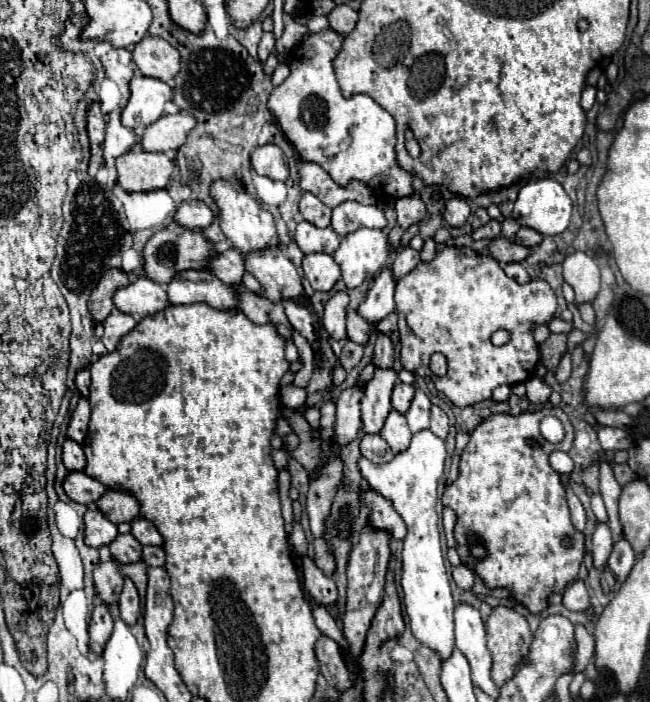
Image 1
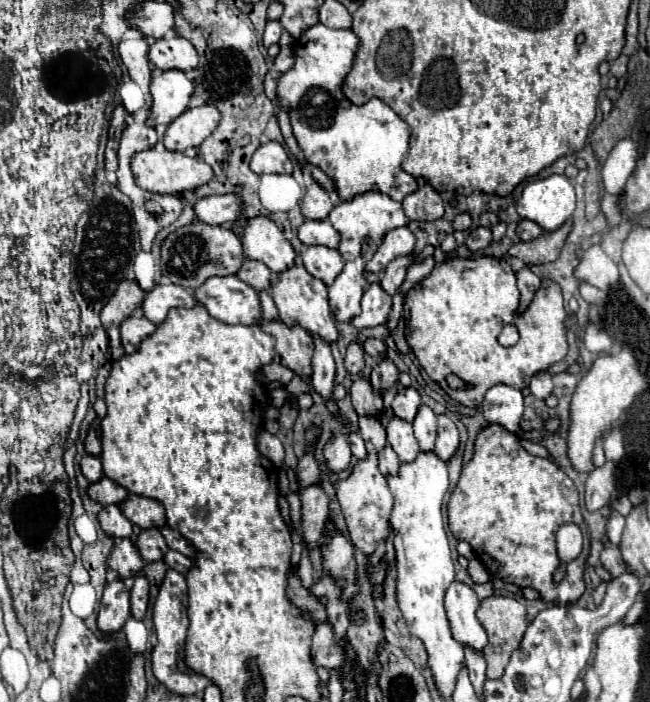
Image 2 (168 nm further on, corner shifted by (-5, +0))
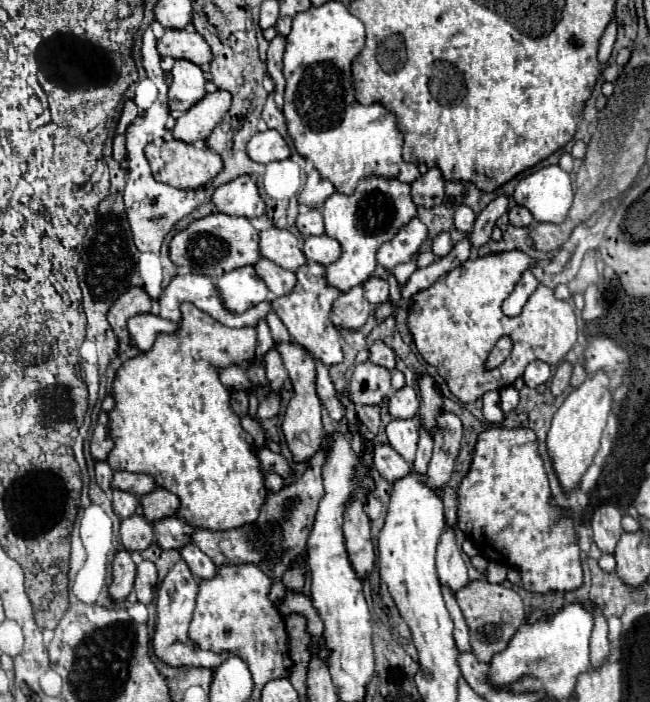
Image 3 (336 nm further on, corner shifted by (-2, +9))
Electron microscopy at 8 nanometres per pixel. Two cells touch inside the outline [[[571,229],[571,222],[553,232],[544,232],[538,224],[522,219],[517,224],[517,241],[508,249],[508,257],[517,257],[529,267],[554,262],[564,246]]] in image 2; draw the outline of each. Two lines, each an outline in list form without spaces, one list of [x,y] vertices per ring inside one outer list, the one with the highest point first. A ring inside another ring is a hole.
[[[522,219],[517,224],[517,240],[523,242],[532,241],[533,239],[540,237],[540,235],[543,235],[543,233],[544,231],[540,228],[540,226],[529,219]]]
[[[567,222],[557,231],[544,232],[543,235],[532,241],[517,240],[508,249],[507,255],[511,258],[521,259],[529,267],[538,267],[541,264],[554,262],[559,257],[570,229],[571,222]]]

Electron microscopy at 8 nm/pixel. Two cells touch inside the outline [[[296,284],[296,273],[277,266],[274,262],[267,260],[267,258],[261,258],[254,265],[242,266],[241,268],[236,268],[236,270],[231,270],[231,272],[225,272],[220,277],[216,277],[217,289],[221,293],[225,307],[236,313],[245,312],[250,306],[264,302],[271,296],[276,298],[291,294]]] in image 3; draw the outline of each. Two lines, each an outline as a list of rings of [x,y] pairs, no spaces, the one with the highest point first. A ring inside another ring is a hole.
[[[261,258],[259,262],[254,264],[254,268],[257,275],[265,281],[267,289],[270,290],[273,298],[291,294],[297,284],[296,273],[277,266],[267,258]]]
[[[254,265],[242,266],[216,277],[217,289],[225,307],[231,312],[242,313],[271,298],[265,281],[257,275]]]

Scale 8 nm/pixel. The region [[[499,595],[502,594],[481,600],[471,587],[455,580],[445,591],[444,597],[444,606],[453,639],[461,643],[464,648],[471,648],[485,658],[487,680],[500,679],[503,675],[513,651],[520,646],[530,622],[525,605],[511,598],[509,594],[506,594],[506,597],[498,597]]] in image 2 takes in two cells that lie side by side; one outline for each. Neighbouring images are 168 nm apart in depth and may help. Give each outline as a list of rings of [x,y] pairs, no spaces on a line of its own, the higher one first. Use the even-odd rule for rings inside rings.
[[[457,580],[445,591],[444,606],[453,639],[464,648],[471,648],[484,656],[488,637],[476,616],[480,602],[481,599],[471,587]]]
[[[496,594],[481,600],[477,608],[476,616],[486,630],[488,643],[484,649],[484,656],[487,664],[487,680],[500,679],[503,675],[509,660],[512,658],[513,651],[520,646],[530,620],[527,618],[526,606],[521,604],[509,594],[506,597],[498,597],[502,594]]]

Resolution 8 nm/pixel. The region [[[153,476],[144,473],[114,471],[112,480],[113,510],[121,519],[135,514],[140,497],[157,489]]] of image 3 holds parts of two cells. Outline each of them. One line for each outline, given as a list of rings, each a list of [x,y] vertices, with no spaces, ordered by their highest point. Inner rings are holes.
[[[114,471],[112,489],[117,488],[141,497],[153,492],[157,487],[155,479],[149,474]]]
[[[117,488],[111,491],[113,510],[121,519],[125,519],[132,514],[135,514],[137,505],[140,504],[140,497],[131,494],[131,492],[125,492]]]

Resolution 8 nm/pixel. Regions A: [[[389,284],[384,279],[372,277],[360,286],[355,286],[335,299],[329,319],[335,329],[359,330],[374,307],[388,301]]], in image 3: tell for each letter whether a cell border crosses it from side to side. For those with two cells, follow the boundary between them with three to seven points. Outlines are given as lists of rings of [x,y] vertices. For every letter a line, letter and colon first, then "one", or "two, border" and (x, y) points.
A: two, border (362, 284), (363, 295), (373, 307)

